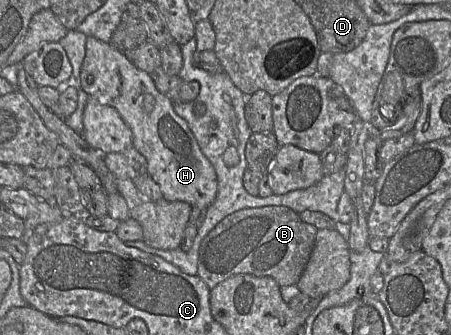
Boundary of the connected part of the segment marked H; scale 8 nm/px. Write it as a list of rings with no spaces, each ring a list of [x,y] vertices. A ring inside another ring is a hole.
[[[87,36],[85,57],[79,76],[79,89],[84,90],[89,96],[98,99],[100,102],[105,103],[106,105],[109,105],[118,111],[118,113],[123,118],[123,120],[132,132],[132,147],[135,148],[146,159],[147,174],[149,174],[152,179],[159,185],[163,198],[165,200],[183,201],[190,204],[192,207],[198,208],[207,208],[213,203],[216,198],[218,189],[217,175],[214,167],[201,151],[198,142],[192,131],[190,130],[187,122],[175,112],[174,103],[157,90],[154,81],[147,72],[137,68],[128,57],[126,57],[123,53],[114,48],[110,43],[100,41],[92,36]]]

